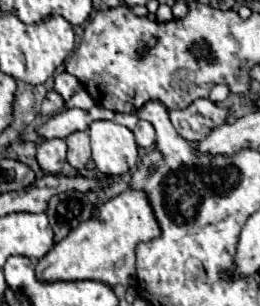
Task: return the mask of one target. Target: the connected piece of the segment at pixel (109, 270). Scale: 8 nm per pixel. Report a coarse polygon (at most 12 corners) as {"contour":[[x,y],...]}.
{"contour":[[124,190],[36,262],[36,278],[136,282],[136,244],[160,236]]}

